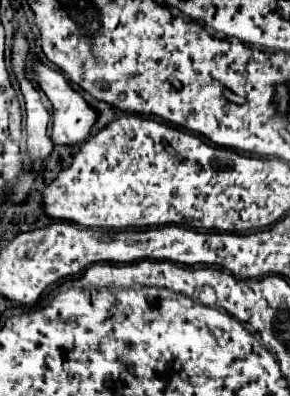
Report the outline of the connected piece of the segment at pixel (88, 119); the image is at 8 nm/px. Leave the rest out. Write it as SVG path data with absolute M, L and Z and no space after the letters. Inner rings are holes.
M34 63L32 71L34 71L34 81L38 83L38 89L44 91L52 103L52 141L56 145L72 145L88 139L90 129L96 121L96 113L88 107L84 97L70 87L70 83L64 79L60 71L50 69L44 63Z

